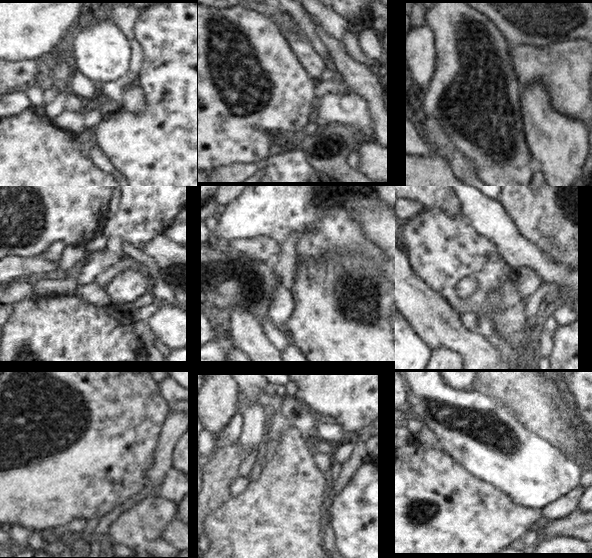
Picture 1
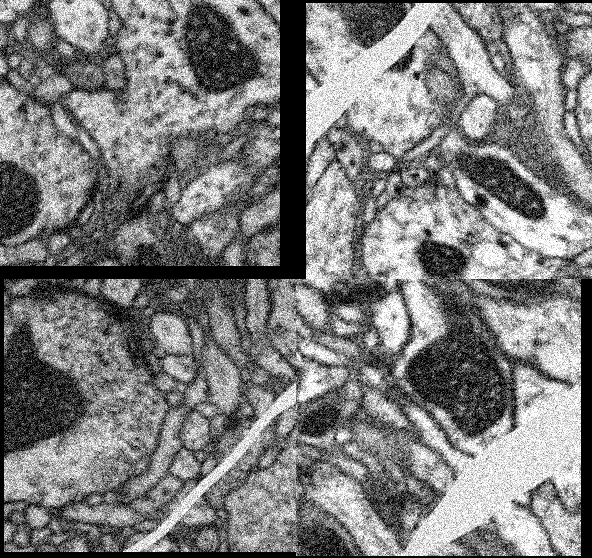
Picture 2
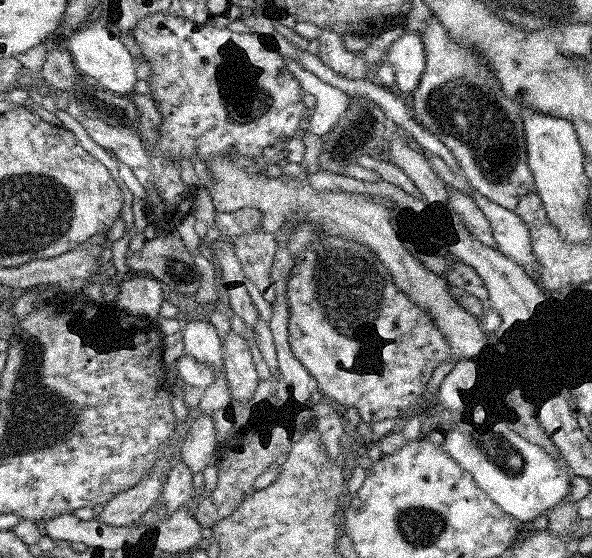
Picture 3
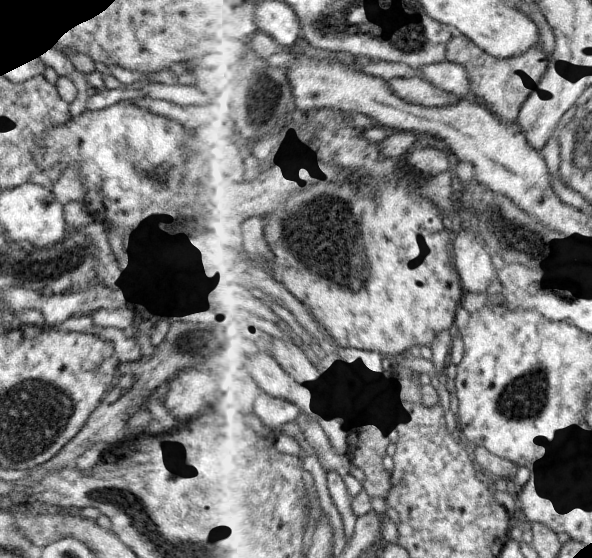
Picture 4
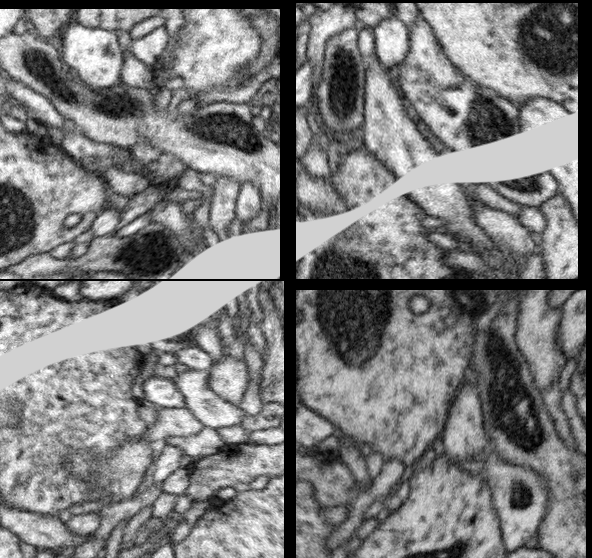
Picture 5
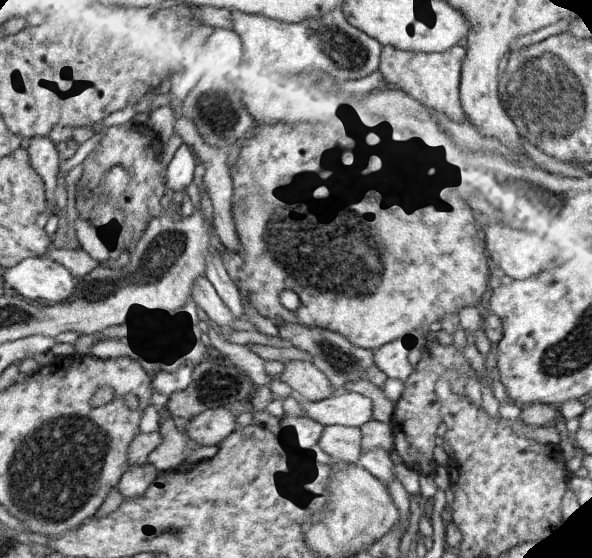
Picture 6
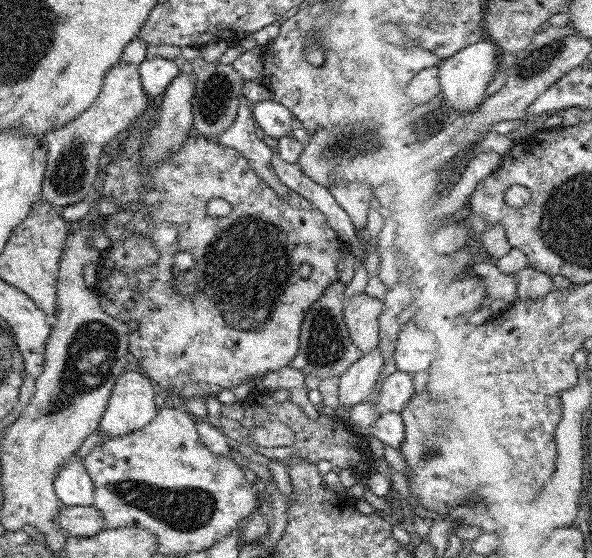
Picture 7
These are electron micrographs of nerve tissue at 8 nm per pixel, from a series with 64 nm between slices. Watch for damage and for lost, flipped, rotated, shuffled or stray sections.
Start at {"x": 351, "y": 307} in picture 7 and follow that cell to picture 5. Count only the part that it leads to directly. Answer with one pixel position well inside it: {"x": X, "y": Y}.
{"x": 229, "y": 377}

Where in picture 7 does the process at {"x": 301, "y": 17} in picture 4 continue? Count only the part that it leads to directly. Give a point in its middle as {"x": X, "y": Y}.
{"x": 74, "y": 153}

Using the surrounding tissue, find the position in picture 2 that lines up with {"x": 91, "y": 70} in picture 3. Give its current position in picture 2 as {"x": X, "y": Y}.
{"x": 73, "y": 34}

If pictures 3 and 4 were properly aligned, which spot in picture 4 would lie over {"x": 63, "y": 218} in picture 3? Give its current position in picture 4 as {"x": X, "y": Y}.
{"x": 63, "y": 405}

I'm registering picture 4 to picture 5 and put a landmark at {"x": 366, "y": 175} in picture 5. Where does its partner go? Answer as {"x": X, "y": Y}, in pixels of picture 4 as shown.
{"x": 305, "y": 124}

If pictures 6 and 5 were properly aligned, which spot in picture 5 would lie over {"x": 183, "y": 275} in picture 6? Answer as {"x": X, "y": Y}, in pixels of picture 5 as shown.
{"x": 225, "y": 156}

